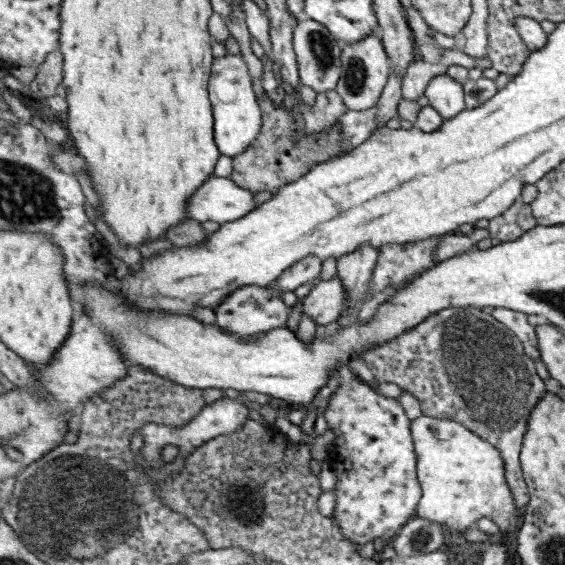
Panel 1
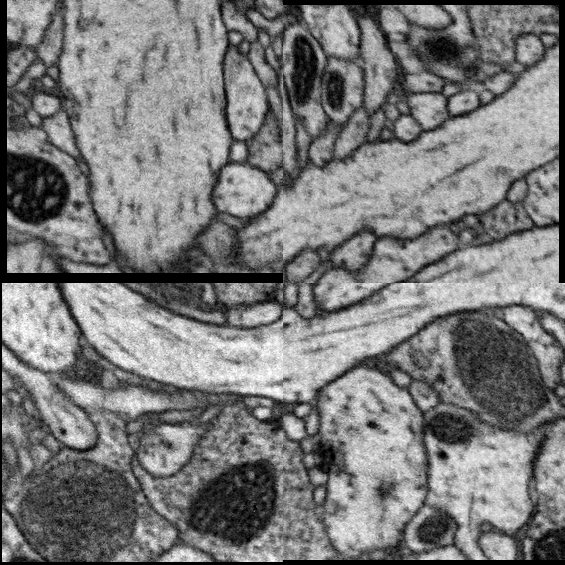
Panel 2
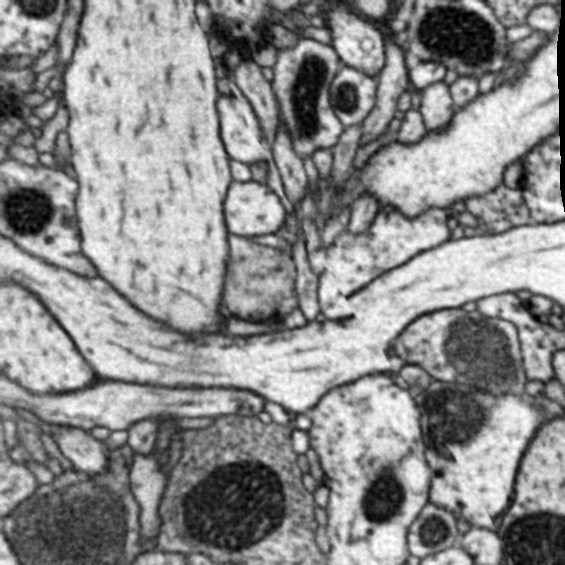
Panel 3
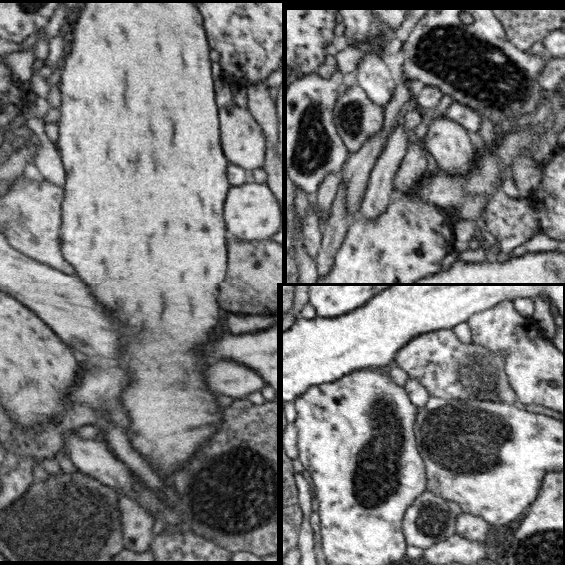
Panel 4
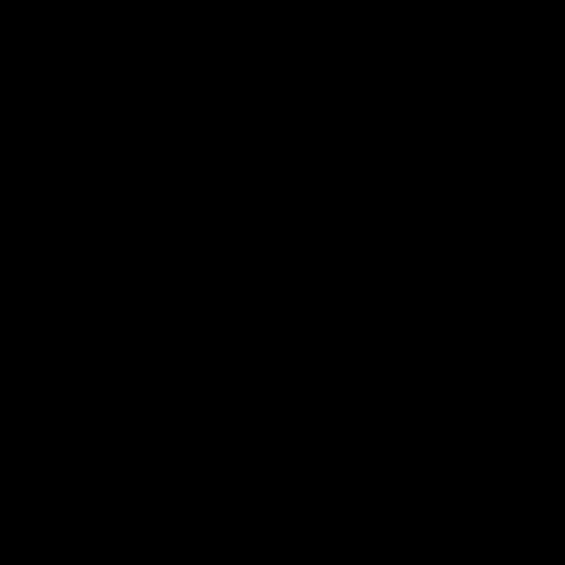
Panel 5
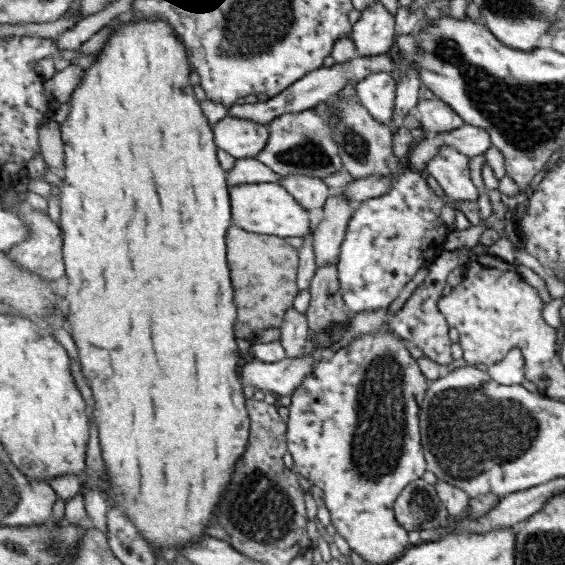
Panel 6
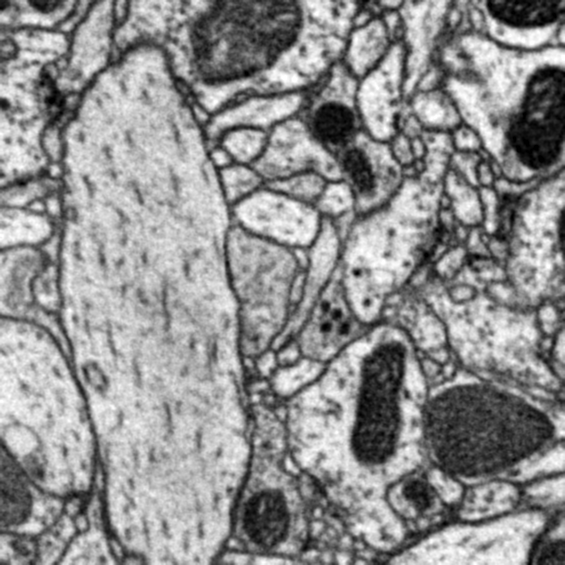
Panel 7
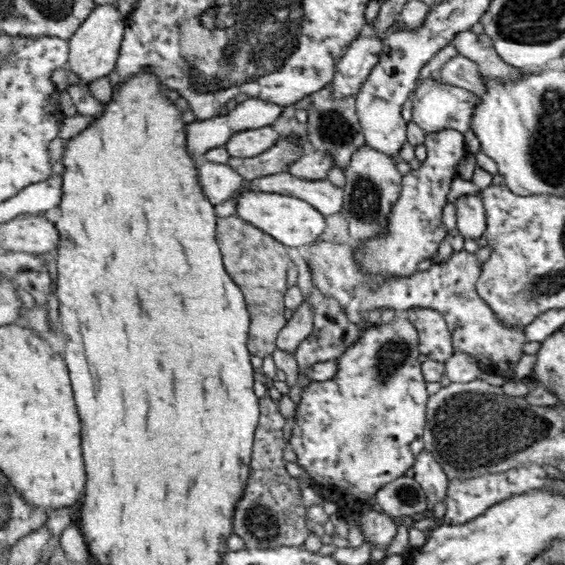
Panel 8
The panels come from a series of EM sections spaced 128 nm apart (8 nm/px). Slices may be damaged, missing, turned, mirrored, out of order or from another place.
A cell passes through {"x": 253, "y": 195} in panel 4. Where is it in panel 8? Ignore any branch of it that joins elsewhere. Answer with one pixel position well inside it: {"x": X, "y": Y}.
{"x": 293, "y": 222}

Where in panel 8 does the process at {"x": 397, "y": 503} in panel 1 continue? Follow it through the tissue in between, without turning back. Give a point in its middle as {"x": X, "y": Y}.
{"x": 359, "y": 432}

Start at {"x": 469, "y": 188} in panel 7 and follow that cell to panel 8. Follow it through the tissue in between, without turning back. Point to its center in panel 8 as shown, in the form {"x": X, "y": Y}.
{"x": 472, "y": 219}

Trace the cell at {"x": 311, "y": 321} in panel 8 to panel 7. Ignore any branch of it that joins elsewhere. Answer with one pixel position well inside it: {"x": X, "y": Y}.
{"x": 323, "y": 256}

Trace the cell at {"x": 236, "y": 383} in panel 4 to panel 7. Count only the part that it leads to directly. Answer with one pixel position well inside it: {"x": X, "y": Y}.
{"x": 287, "y": 382}

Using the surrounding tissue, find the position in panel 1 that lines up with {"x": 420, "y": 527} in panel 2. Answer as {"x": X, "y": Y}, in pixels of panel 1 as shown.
{"x": 415, "y": 528}

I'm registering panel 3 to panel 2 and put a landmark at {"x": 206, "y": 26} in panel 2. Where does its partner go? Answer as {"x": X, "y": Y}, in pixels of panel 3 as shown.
{"x": 194, "y": 52}

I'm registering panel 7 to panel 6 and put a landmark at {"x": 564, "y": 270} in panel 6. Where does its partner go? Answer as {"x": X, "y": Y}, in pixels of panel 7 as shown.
{"x": 560, "y": 273}

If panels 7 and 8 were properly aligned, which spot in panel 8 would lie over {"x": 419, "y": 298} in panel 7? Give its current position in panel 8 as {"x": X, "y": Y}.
{"x": 420, "y": 301}

